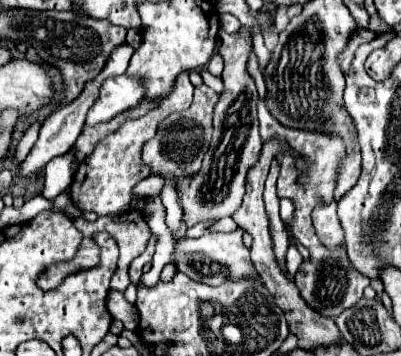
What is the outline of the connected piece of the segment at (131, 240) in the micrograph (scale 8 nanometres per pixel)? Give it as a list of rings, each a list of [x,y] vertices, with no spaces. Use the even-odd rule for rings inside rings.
[[[129,210],[121,216],[101,216],[95,222],[87,222],[83,218],[75,220],[75,226],[85,234],[91,236],[95,232],[109,232],[121,250],[119,266],[111,278],[111,288],[125,292],[129,282],[129,266],[131,262],[143,254],[147,242],[149,242],[149,224],[145,218],[141,218],[139,210]]]

